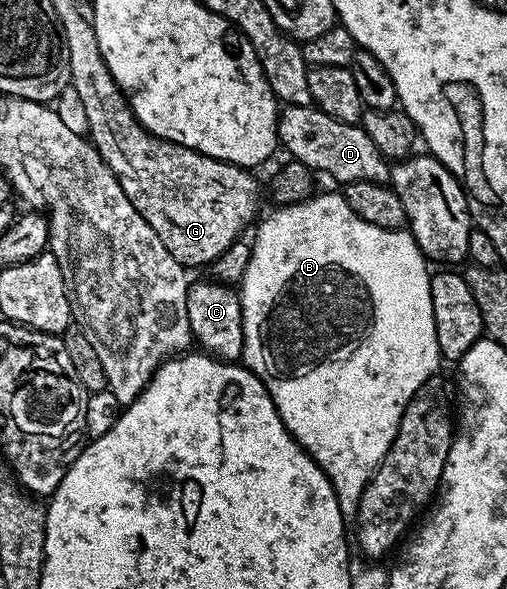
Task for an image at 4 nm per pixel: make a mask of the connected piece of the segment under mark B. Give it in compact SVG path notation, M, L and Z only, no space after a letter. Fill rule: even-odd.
M326 192L323 196L311 195L310 199L300 204L279 207L266 221L257 225L258 233L254 236L254 249L250 252L250 261L242 272L242 325L244 326L244 350L241 363L255 372L262 379L282 424L289 430L295 442L310 455L324 470L334 488L338 505L343 517L350 518L357 513L358 503L373 478L378 463L388 454L392 442L398 433L400 418L416 390L428 382L430 376L439 371L440 357L436 342L436 322L432 318L432 294L430 293L431 269L418 244L409 231L393 228L384 230L364 222L348 206L345 195Z

